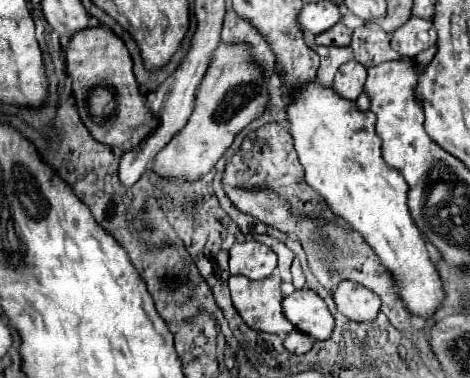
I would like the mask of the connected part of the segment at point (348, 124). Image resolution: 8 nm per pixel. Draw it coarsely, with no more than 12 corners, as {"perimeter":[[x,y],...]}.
{"perimeter":[[313,82],[287,104],[305,182],[431,326],[443,282],[375,114]]}

